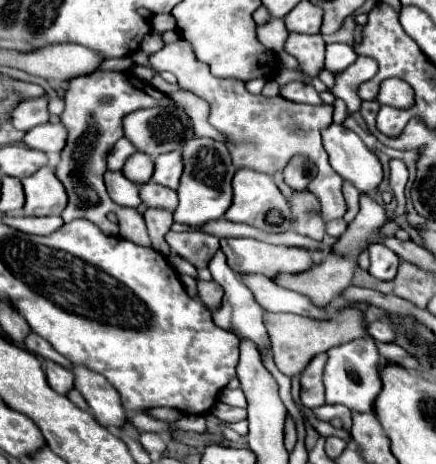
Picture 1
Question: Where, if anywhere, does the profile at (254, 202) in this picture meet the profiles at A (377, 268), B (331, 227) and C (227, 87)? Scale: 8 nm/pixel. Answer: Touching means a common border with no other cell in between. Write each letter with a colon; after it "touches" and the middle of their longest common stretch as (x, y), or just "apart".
A: apart
B: apart
C: touches (254, 170)

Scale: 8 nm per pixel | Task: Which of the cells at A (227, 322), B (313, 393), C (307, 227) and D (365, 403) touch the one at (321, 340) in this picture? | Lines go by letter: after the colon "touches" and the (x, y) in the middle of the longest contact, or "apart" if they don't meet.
A: touches (266, 330)
B: touches (310, 360)
C: apart
D: touches (346, 342)

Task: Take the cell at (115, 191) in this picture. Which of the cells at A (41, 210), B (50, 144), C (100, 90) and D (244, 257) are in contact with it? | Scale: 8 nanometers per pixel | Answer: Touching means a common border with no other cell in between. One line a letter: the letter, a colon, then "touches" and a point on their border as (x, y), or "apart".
A: apart
B: apart
C: touches (110, 197)
D: apart

